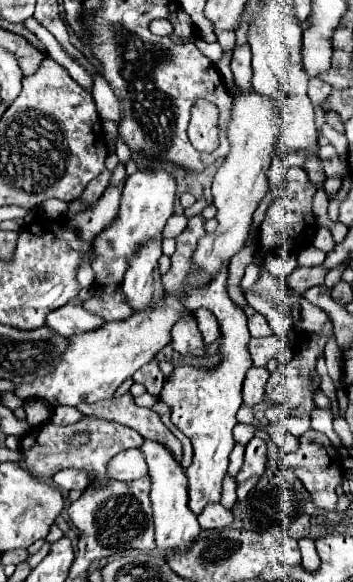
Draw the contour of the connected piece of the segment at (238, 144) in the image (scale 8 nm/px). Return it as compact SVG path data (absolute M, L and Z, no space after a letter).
M252 91L250 95L236 97L232 105L228 139L230 139L230 153L222 163L222 167L218 169L212 185L218 227L210 235L200 237L198 247L192 253L194 271L184 281L186 287L190 285L200 289L206 283L214 281L220 269L230 263L230 259L244 247L248 239L252 215L262 197L268 193L266 171L270 169L272 163L274 139L278 139L278 111L274 111L274 103L262 99L262 95L258 95L256 91Z

